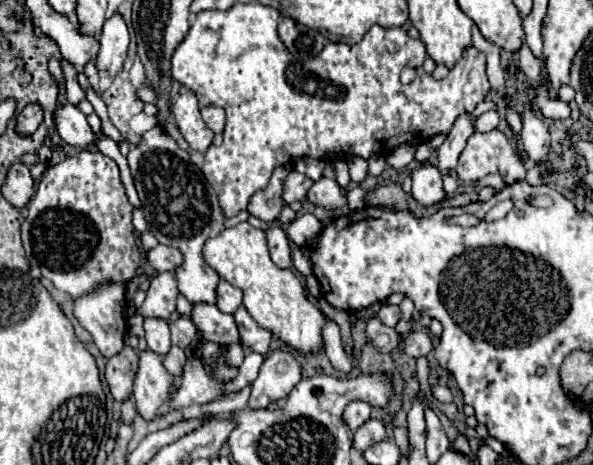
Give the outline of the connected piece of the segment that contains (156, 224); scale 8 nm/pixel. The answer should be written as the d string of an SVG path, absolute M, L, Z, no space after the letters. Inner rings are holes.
M154 124L148 132L144 132L142 140L130 148L126 158L150 232L158 238L160 244L178 248L184 256L182 264L174 270L180 294L192 304L214 304L216 284L220 276L214 272L214 268L206 264L202 248L210 236L216 236L224 230L224 214L218 206L218 196L214 194L204 176L190 176L190 168L194 168L190 154L172 136L172 130L162 124Z

